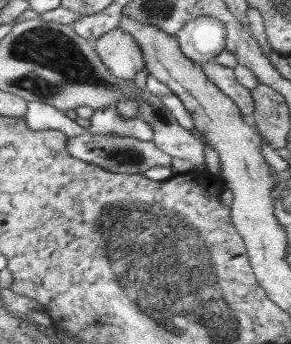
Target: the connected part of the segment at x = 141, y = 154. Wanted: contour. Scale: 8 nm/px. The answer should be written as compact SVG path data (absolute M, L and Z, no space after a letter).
M86 133L82 139L66 142L66 149L72 157L114 173L143 174L151 167L159 165L171 167L172 163L172 157L160 151L152 140L140 141L133 137L120 137L119 135L89 135Z

